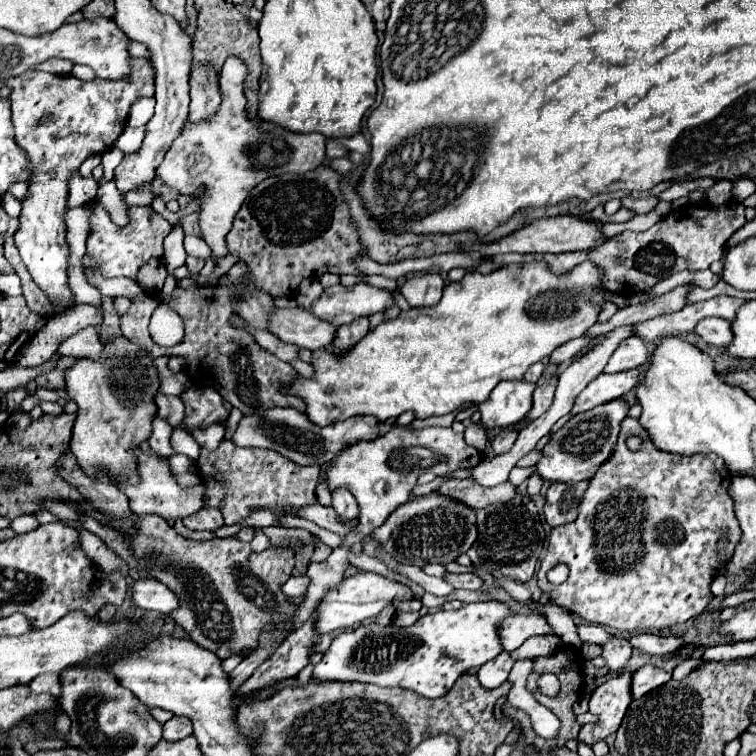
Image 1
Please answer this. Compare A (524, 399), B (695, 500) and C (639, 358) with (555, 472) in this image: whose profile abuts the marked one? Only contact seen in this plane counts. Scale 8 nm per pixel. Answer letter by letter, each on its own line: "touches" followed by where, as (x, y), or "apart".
A: apart
B: touches (612, 451)
C: apart

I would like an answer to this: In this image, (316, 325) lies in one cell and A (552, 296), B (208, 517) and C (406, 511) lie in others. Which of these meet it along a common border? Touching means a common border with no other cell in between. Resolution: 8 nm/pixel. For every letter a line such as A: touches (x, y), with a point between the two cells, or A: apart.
A: touches (321, 348)
B: apart
C: apart

